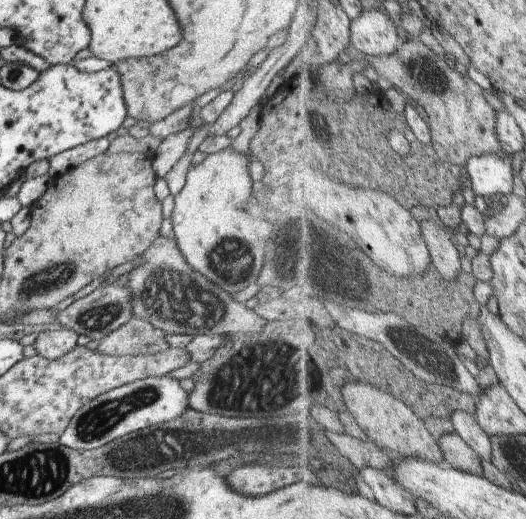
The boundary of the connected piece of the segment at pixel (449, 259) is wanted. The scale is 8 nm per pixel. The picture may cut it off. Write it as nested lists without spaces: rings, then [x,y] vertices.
[[[431,218],[419,221],[419,226],[432,254],[432,267],[435,267],[445,280],[453,280],[462,271],[459,250],[451,240],[454,232],[446,227],[441,228]]]

